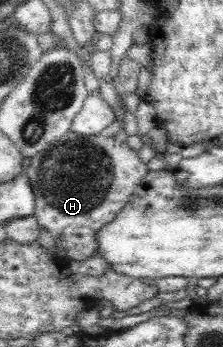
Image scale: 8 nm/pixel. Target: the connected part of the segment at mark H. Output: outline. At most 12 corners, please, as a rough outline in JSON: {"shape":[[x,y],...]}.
{"shape":[[66,132],[30,158],[34,216],[76,261],[149,170]]}

